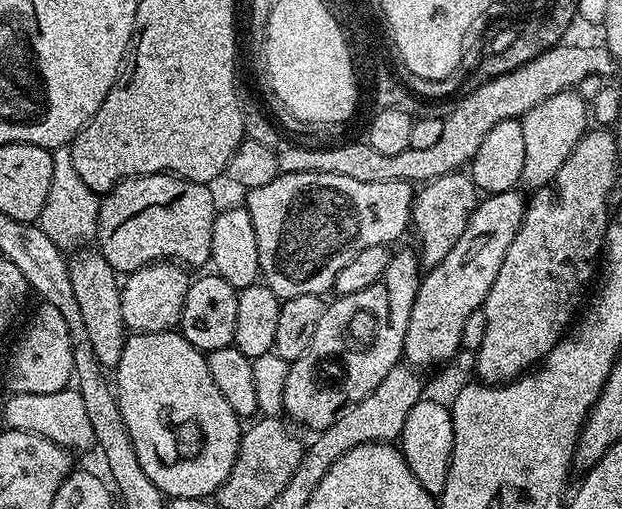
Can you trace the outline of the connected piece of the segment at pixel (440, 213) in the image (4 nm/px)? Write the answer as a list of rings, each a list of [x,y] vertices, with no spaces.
[[[457,171],[436,177],[425,182],[417,190],[414,198],[412,225],[418,228],[418,245],[420,261],[423,266],[433,267],[440,264],[444,255],[456,247],[456,239],[464,235],[464,227],[468,227],[468,219],[478,206],[480,190],[474,185],[474,180],[465,172]]]

